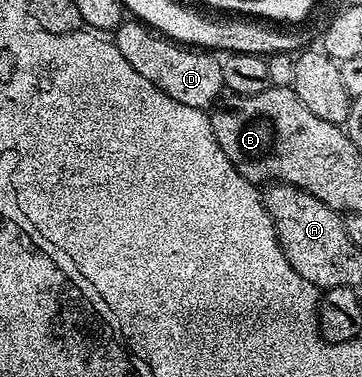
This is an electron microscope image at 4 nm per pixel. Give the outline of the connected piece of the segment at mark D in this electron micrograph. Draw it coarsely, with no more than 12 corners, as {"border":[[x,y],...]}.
{"border":[[134,18],[113,43],[173,102],[207,110],[224,95],[221,60]]}

